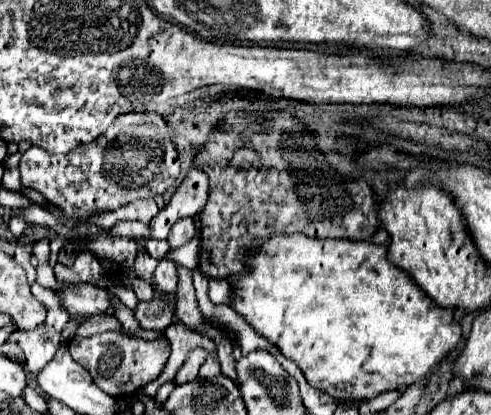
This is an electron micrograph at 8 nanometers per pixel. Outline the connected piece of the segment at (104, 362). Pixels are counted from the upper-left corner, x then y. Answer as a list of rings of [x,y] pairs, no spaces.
[[[101,332],[89,338],[71,340],[67,348],[73,360],[91,372],[95,384],[103,388],[103,392],[119,398],[131,396],[145,384],[159,378],[171,354],[171,344],[163,334],[155,340],[143,340],[143,338],[131,338],[123,332]]]

